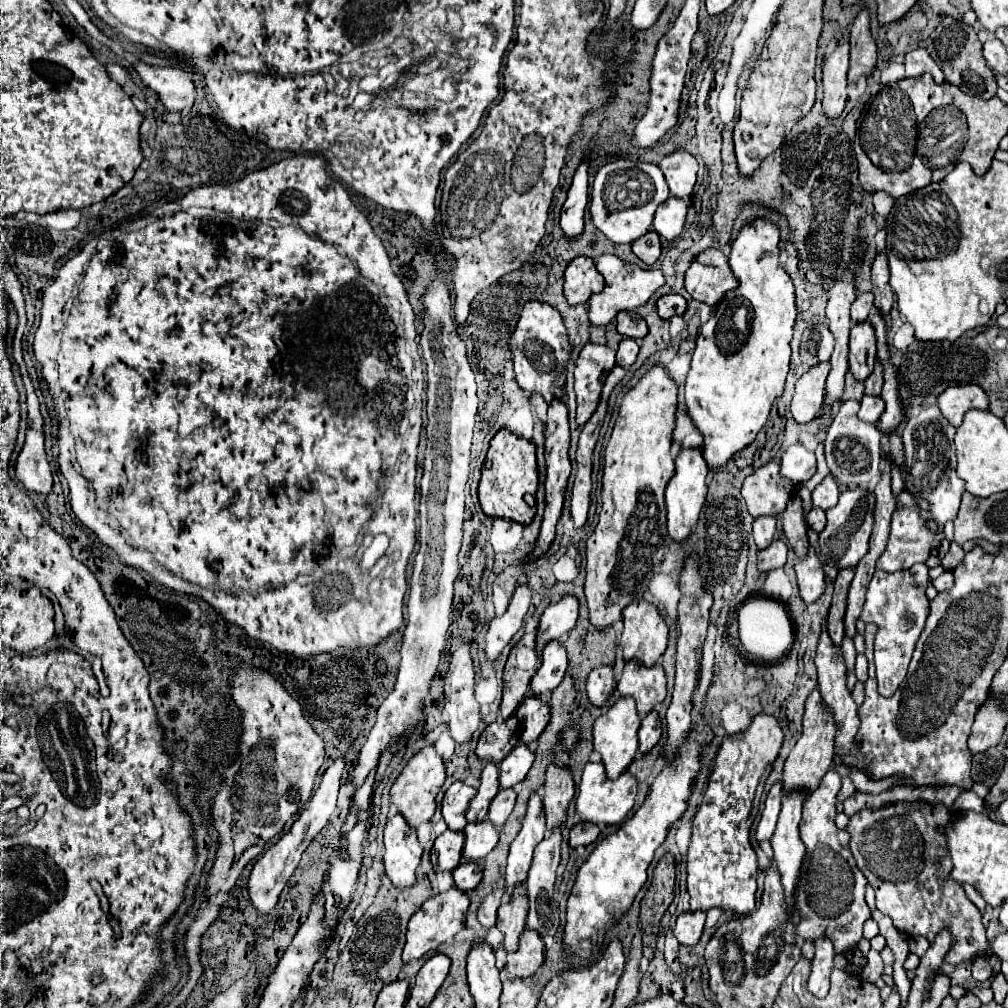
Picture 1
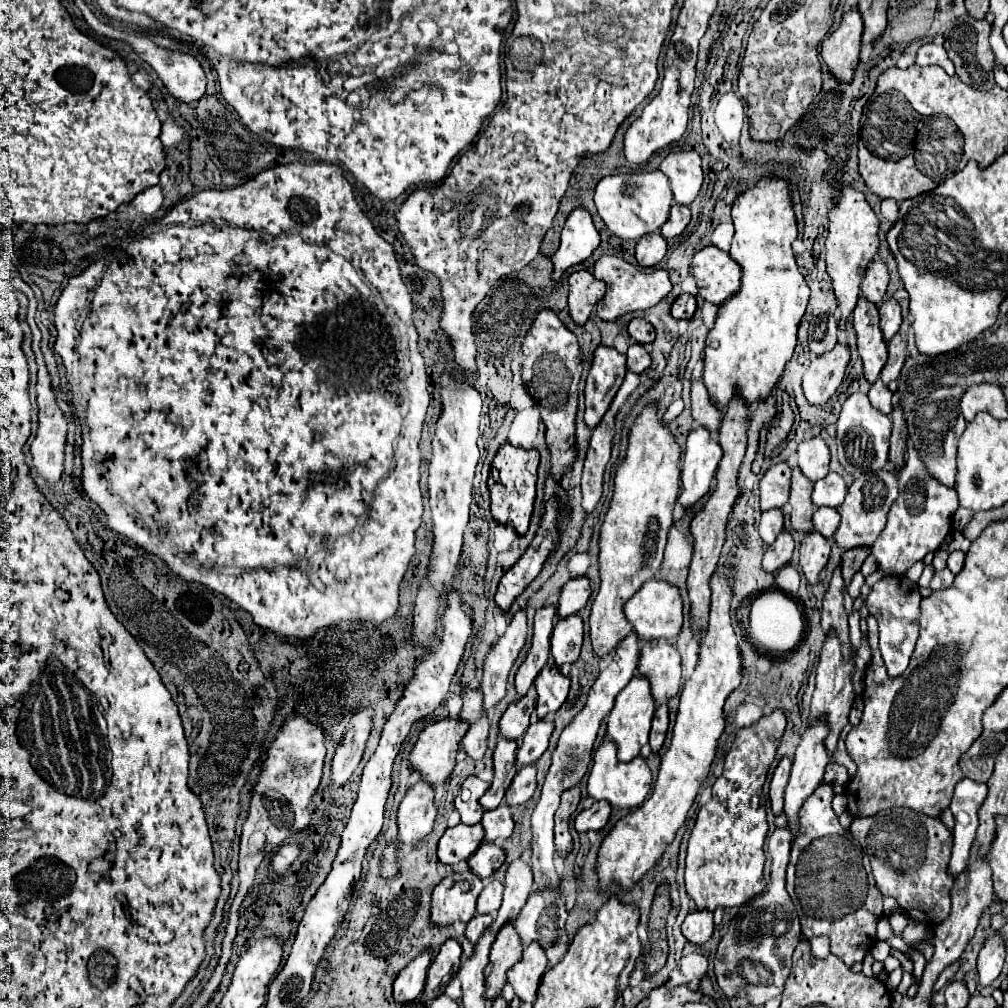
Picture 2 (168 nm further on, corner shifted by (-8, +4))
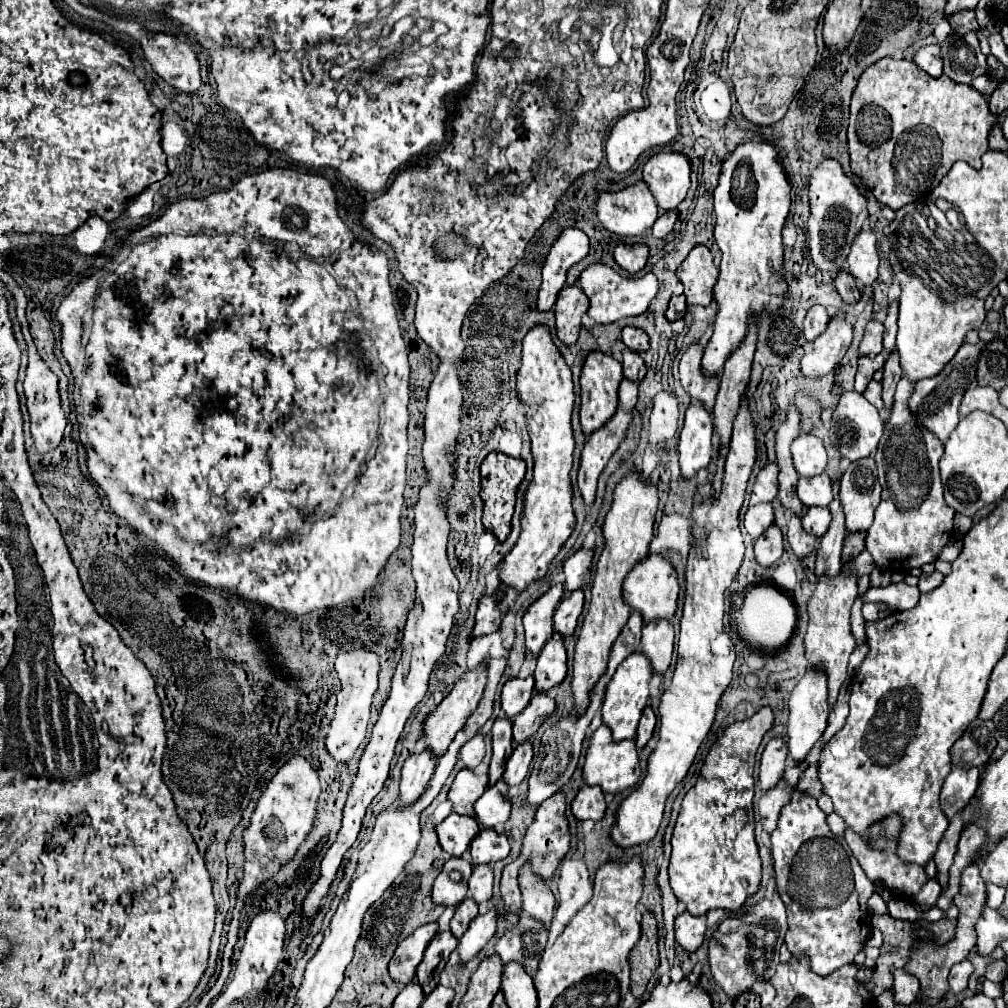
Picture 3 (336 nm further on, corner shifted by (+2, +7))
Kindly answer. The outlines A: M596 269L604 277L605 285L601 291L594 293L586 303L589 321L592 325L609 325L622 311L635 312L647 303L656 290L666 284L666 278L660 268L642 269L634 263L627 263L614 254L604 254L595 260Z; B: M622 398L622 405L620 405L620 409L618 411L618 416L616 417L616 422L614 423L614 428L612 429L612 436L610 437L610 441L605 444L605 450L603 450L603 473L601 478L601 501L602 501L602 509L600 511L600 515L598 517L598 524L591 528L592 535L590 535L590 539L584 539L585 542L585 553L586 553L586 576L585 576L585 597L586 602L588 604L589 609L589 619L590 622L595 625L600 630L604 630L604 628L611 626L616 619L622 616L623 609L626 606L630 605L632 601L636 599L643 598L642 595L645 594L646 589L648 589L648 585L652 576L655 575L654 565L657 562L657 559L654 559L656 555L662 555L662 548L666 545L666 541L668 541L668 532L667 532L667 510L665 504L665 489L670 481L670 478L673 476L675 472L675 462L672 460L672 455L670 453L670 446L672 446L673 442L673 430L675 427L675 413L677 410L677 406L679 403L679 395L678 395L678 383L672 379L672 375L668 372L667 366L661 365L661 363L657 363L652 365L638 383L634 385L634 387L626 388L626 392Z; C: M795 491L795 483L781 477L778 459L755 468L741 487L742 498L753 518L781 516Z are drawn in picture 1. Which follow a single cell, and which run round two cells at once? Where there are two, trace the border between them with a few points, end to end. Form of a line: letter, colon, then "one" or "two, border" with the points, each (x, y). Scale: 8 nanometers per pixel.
A: one
B: one
C: one

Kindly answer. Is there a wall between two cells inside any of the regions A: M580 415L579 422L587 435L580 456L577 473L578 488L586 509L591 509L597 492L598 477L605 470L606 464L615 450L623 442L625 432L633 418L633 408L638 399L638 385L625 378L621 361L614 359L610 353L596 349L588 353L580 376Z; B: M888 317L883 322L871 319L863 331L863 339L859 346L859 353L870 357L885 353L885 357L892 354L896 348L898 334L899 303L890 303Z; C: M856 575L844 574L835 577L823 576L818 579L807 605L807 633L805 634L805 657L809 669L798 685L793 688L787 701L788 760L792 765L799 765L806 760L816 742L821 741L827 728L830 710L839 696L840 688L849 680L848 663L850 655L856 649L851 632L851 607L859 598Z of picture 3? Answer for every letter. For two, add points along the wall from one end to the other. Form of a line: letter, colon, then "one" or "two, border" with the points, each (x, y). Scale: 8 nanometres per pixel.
A: two, border (624, 376), (617, 387), (616, 408), (612, 416), (602, 426), (587, 435)
B: two, border (884, 323), (884, 331), (882, 333), (883, 352)
C: two, border (809, 669), (816, 668), (824, 674), (827, 688), (826, 702), (830, 709)

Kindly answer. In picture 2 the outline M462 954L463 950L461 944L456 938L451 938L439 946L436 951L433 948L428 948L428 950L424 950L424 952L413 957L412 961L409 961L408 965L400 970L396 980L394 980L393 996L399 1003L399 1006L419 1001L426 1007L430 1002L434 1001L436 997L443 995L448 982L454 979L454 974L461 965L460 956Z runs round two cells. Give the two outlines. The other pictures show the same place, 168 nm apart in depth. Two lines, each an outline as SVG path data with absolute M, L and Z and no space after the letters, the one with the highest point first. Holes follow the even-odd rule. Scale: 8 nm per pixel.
M451 938L439 946L427 971L424 992L418 1001L428 1006L439 995L445 993L448 982L454 979L454 974L461 965L460 956L463 954L461 944L456 938Z
M433 948L424 950L413 957L412 961L409 961L408 965L398 973L393 984L393 996L399 1006L418 1001L419 996L424 992L427 971L434 953Z

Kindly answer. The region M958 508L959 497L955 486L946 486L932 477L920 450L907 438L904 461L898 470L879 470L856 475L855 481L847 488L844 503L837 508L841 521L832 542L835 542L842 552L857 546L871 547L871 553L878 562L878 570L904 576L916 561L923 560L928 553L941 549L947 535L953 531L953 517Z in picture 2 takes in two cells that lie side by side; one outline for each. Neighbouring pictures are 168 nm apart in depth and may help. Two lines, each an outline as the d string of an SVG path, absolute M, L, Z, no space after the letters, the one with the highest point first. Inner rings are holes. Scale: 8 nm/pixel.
M909 438L904 448L904 461L896 470L896 476L899 495L888 510L884 529L873 542L871 553L876 557L878 570L904 576L916 561L941 549L947 535L953 531L953 517L960 505L955 486L946 486L932 477L920 450Z
M879 470L856 475L855 481L847 488L844 503L837 508L841 521L832 542L835 542L842 552L857 546L871 547L884 529L888 510L898 495L896 471Z

